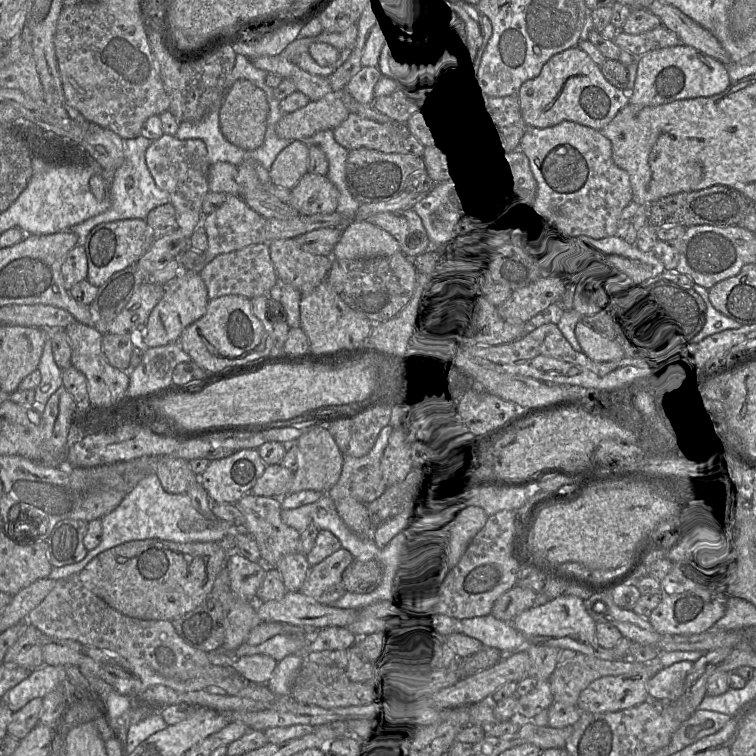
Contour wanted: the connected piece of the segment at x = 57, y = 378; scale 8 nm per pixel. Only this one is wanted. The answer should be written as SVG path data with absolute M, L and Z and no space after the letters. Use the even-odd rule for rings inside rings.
M49 332L49 337L47 338L42 355L39 361L38 370L41 374L41 381L39 385L34 389L35 390L35 401L31 404L32 407L41 413L41 419L42 414L45 410L45 404L49 400L50 396L60 387L62 386L62 369L56 364L52 352L52 343L51 343L51 337Z

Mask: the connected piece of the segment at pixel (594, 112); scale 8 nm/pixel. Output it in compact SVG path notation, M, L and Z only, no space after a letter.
M575 46L551 56L535 78L523 82L520 86L515 85L514 101L518 105L520 118L527 127L546 128L561 122L573 122L601 131L622 108L629 104L629 94L612 86L602 75L600 66Z

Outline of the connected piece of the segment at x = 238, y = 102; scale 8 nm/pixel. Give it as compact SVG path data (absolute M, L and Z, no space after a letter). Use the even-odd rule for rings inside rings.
M249 80L236 81L227 91L220 106L220 127L226 139L245 150L255 150L265 141L269 100L264 90Z

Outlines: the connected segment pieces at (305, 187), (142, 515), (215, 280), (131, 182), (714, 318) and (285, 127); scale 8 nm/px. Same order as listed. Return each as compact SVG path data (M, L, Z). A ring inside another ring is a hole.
M308 171L291 189L291 204L303 216L332 214L339 203L339 192L327 175Z
M149 474L138 482L122 502L101 518L102 535L99 545L88 551L81 561L53 567L48 578L59 580L78 574L99 553L133 540L161 539L179 543L215 542L239 531L237 527L220 519L211 520L200 514L192 505L187 494L170 494L164 490L157 475Z
M268 243L219 254L204 266L199 275L205 283L209 300L226 295L240 295L248 299L268 295L278 280Z
M142 135L123 140L124 161L118 169L109 174L111 206L105 212L70 227L69 230L78 237L78 245L83 245L90 231L99 224L134 218L145 220L151 210L171 201L170 194L156 185L146 164L146 151L153 141Z
M695 283L692 288L704 300L705 312L703 312L703 321L701 322L700 327L688 339L685 345L693 344L706 336L713 335L727 329L740 328L742 326L742 324L730 319L712 306L708 297L708 289Z
M345 90L334 92L283 115L275 126L277 137L307 140L319 131L337 128L349 114L349 107Z

